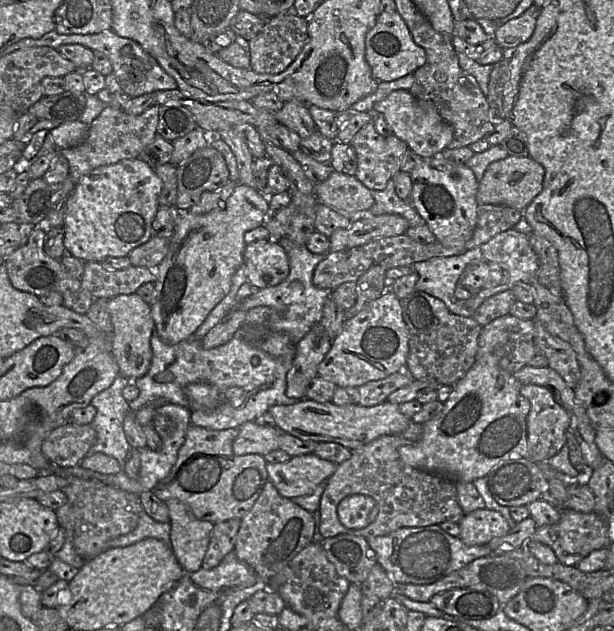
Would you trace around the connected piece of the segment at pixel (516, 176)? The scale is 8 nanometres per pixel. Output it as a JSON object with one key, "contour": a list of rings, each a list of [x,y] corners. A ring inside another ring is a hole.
{"contour":[[[507,156],[491,163],[479,181],[476,199],[478,204],[506,205],[524,211],[542,191],[544,167],[530,156]]]}

